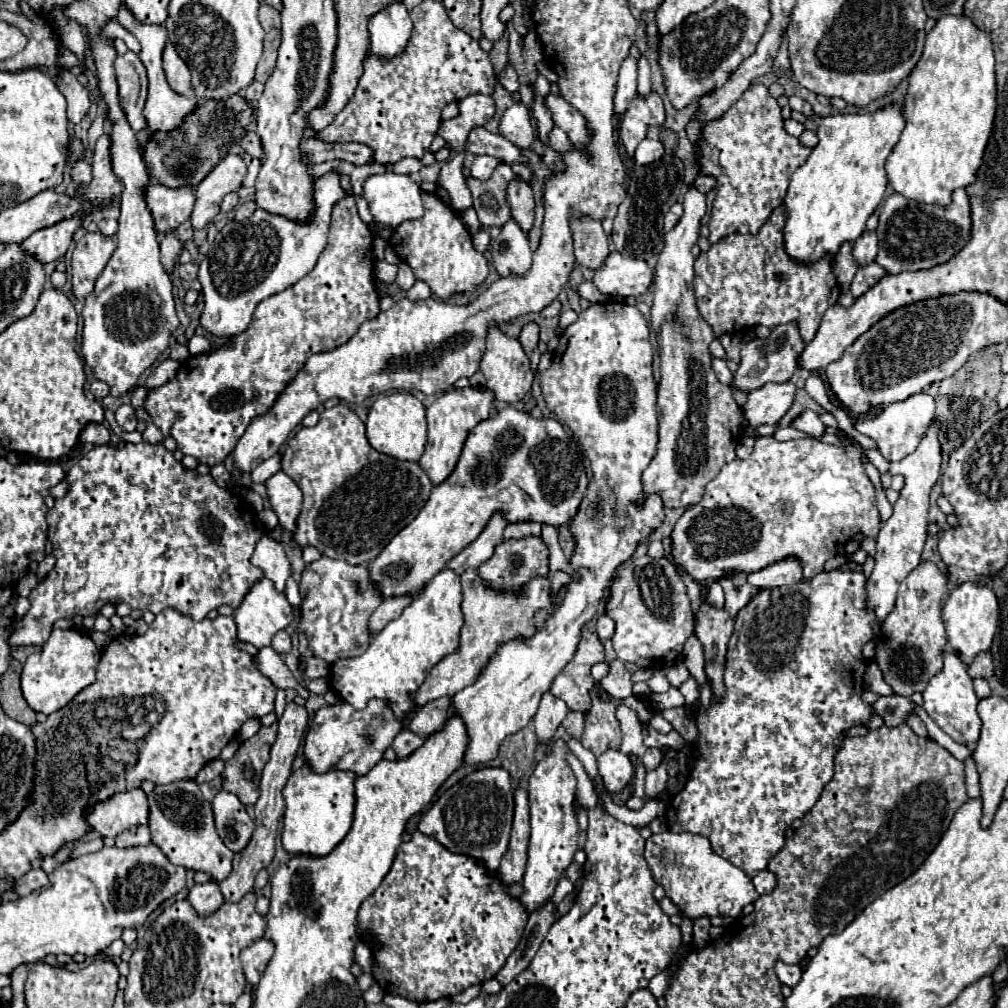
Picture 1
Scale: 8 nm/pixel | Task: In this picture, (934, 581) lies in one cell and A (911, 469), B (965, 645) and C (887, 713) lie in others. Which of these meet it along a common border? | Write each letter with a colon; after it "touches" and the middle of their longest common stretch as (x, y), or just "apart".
A: touches (898, 590)
B: touches (942, 619)
C: touches (900, 695)

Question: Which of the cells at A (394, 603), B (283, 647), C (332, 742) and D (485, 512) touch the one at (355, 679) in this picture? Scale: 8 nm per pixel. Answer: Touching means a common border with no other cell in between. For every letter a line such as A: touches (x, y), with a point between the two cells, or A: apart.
A: touches (396, 618)
B: apart
C: touches (369, 701)
D: touches (429, 581)

